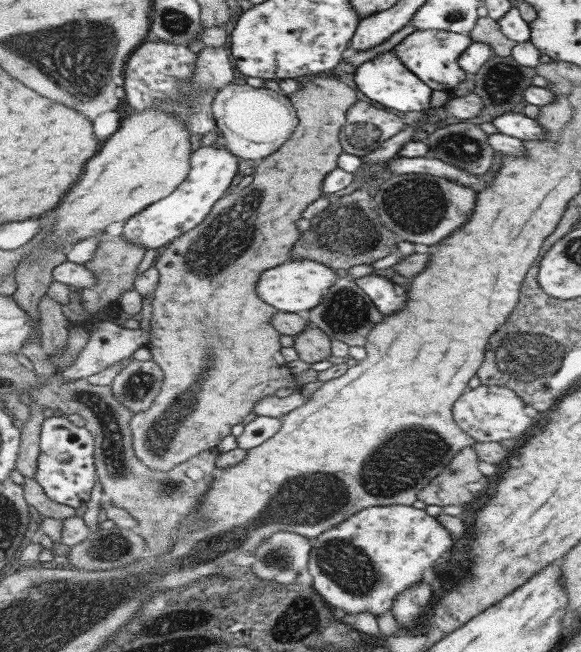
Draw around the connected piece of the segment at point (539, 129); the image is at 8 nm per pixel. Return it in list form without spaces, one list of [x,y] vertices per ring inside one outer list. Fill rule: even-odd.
[[[505,113],[493,120],[492,124],[503,133],[523,141],[548,139],[548,132],[537,119],[523,113]]]

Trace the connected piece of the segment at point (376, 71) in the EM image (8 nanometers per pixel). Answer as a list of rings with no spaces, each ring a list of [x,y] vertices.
[[[395,47],[360,65],[354,74],[356,86],[371,101],[387,108],[401,112],[417,112],[417,110],[431,108],[433,89],[415,72],[411,72],[406,64],[403,64],[394,50]]]

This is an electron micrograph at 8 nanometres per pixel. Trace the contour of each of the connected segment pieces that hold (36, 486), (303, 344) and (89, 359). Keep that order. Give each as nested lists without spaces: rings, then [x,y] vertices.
[[[23,476],[23,498],[34,507],[41,517],[68,519],[77,516],[77,510],[71,506],[61,505],[44,491],[37,479]]]
[[[315,324],[307,327],[307,330],[298,334],[293,340],[293,347],[296,349],[299,359],[309,365],[325,360],[334,360],[332,355],[333,339]]]
[[[101,321],[101,323],[97,323],[97,327],[93,329],[91,335],[92,337],[89,339],[87,346],[83,348],[79,353],[79,358],[75,360],[75,366],[61,373],[63,379],[77,381],[85,379],[88,376],[93,376],[93,374],[99,374],[99,372],[103,372],[125,359],[129,360],[133,356],[133,352],[137,352],[139,348],[147,346],[152,340],[151,330],[147,333],[140,327],[135,330],[122,328],[113,323],[113,321]]]

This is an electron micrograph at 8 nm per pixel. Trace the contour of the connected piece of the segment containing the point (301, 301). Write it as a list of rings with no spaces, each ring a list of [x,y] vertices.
[[[309,258],[289,260],[285,264],[263,272],[256,291],[261,296],[261,300],[278,310],[308,315],[310,310],[321,304],[324,296],[337,282],[339,277],[333,272],[334,269]]]

